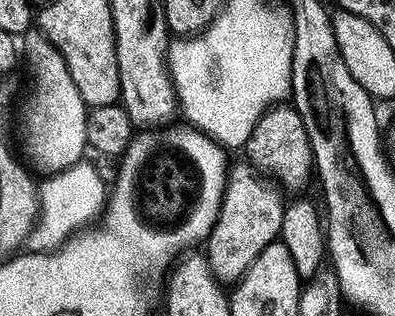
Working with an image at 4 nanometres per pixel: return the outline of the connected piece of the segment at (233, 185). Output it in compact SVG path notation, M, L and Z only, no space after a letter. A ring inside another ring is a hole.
M243 163L229 166L222 206L216 223L204 242L204 256L212 267L215 279L223 283L237 282L244 271L252 267L256 255L260 255L264 247L279 240L281 219L284 218L286 209L282 197L284 198L283 190L253 165Z

